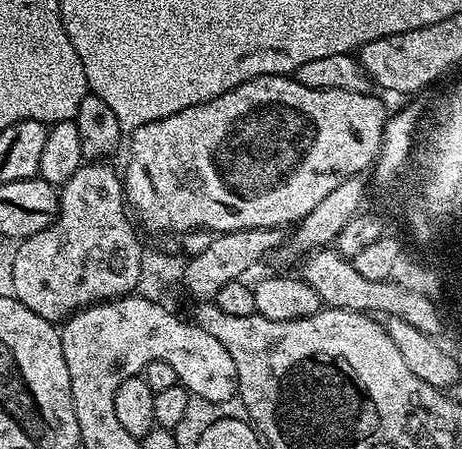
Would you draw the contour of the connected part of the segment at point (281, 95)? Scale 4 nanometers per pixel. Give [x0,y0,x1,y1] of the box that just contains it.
[123,74,387,234]

